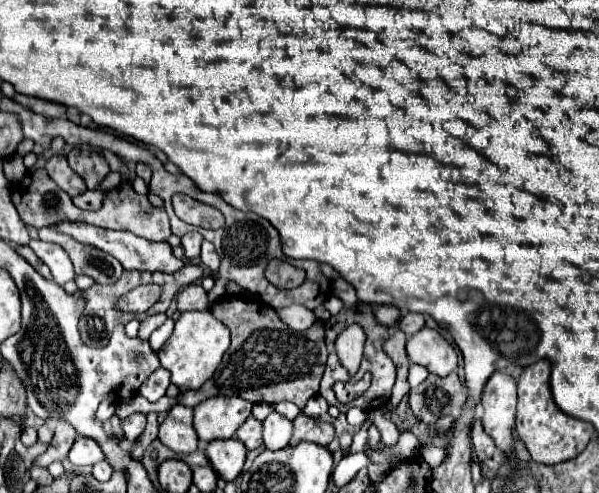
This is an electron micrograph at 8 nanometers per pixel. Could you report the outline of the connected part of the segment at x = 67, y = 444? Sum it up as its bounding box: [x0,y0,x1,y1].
[35,419,77,468]

